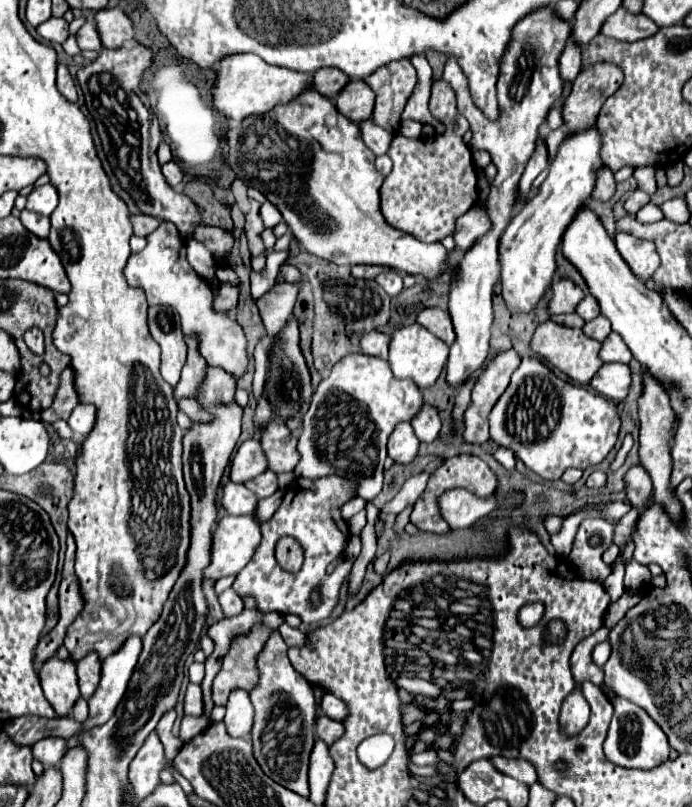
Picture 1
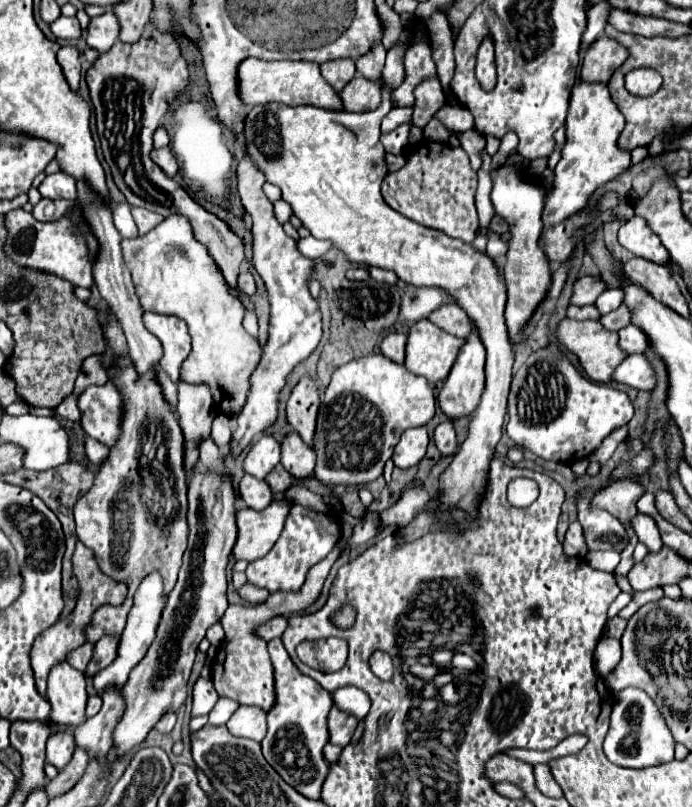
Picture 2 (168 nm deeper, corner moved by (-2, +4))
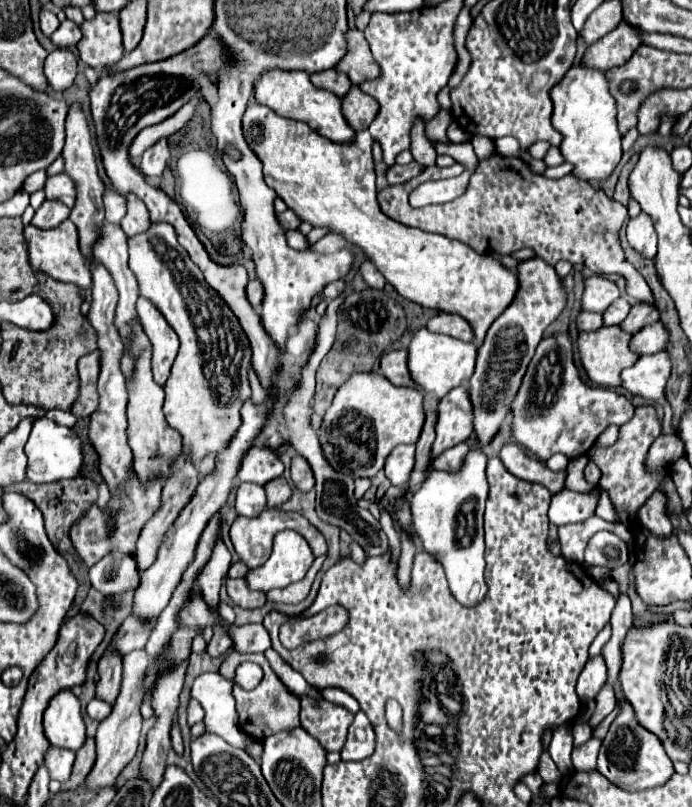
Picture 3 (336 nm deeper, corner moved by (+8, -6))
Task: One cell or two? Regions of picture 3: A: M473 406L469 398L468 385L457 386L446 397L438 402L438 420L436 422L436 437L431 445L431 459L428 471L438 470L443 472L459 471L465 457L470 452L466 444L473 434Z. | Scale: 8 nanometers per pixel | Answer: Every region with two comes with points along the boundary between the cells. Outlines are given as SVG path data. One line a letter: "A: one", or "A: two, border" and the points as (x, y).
A: two, border (465, 442), (462, 441), (445, 449), (430, 463), (432, 468)

